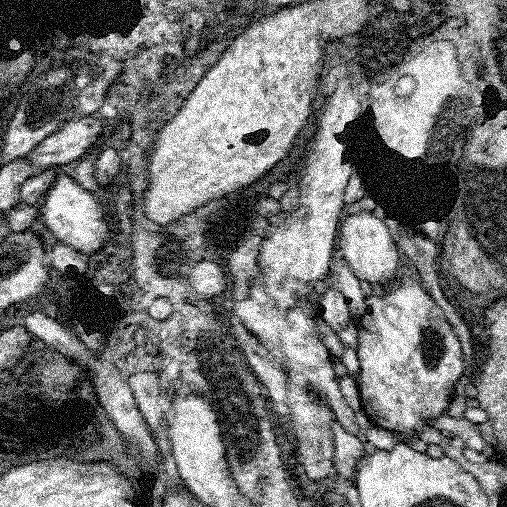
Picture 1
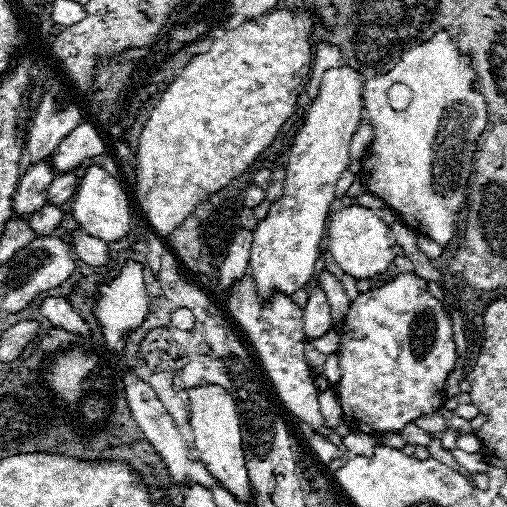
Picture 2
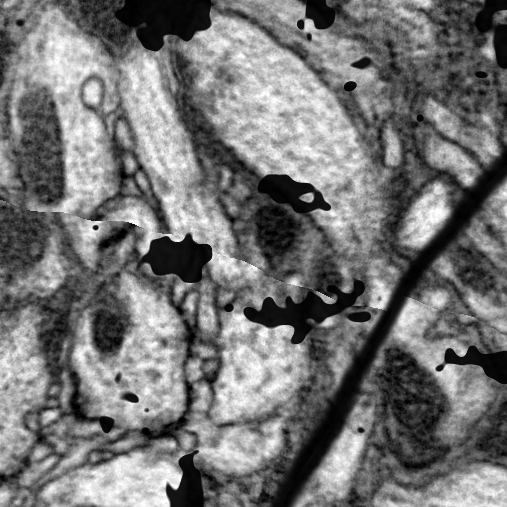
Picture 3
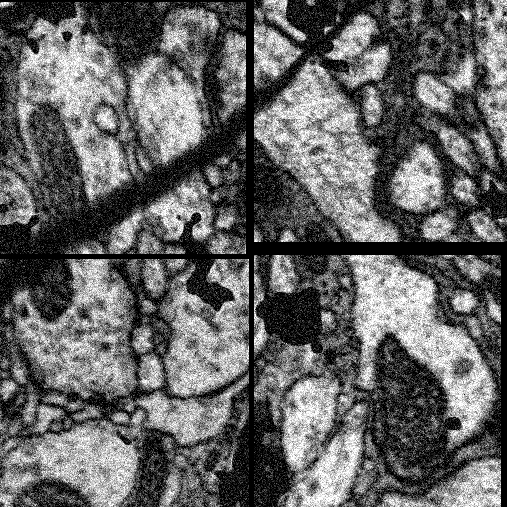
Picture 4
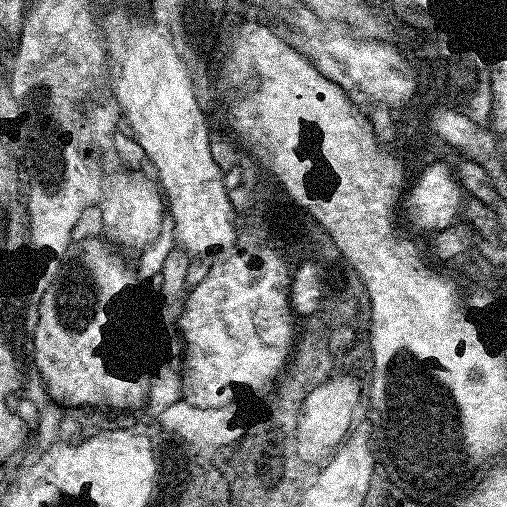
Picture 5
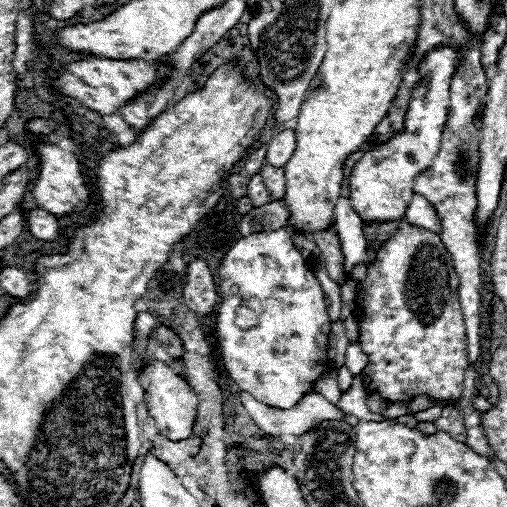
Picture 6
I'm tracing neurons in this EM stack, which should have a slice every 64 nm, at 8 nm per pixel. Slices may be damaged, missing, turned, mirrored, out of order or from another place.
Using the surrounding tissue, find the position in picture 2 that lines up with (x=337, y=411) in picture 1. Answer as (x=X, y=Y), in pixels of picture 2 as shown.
(x=314, y=423)

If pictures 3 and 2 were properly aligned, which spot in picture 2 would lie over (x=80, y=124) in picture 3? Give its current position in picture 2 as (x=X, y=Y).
(x=413, y=126)

